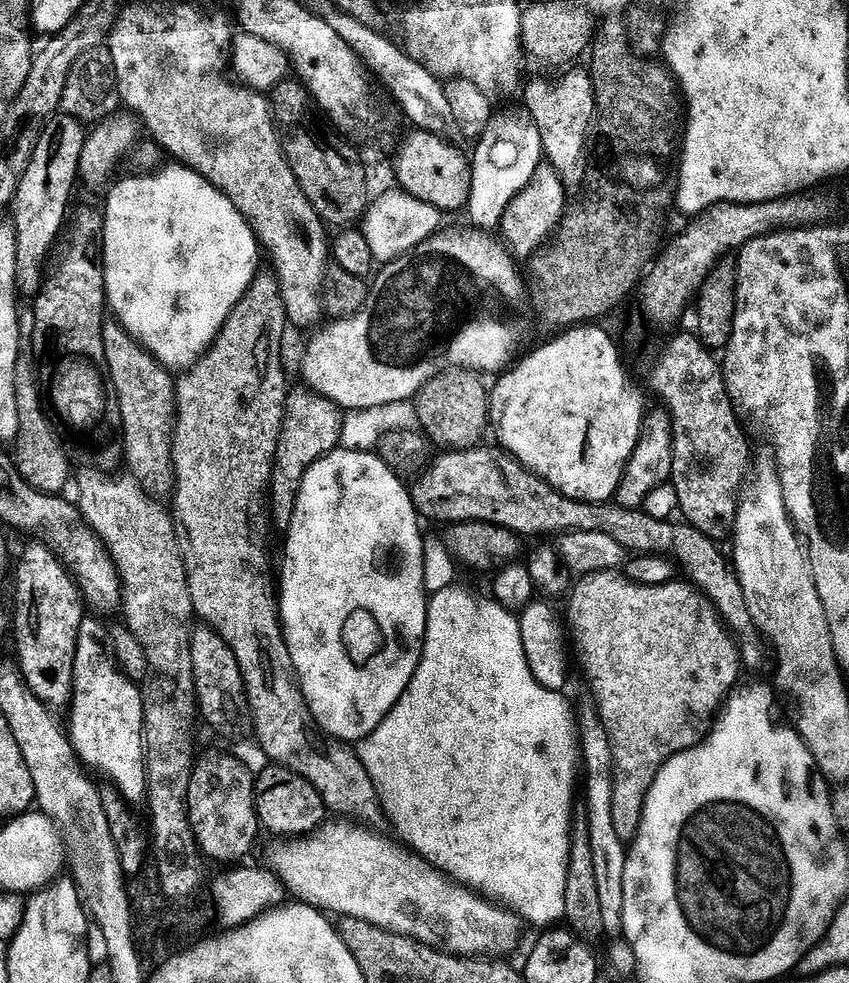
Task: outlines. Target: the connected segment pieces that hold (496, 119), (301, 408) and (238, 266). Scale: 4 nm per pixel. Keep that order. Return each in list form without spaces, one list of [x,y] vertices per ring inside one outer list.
[[[525,105],[500,107],[493,113],[493,116],[486,126],[485,132],[477,139],[475,154],[472,154],[473,179],[471,184],[471,198],[468,200],[466,209],[467,215],[470,214],[471,222],[482,232],[495,231],[502,222],[504,212],[509,204],[520,192],[527,188],[535,170],[543,163],[543,150],[541,131],[534,120],[531,112]]]
[[[315,394],[293,395],[288,402],[288,410],[284,414],[284,429],[280,435],[280,445],[276,451],[276,468],[272,472],[270,489],[270,516],[281,526],[292,523],[296,499],[304,481],[304,475],[327,452],[332,452],[340,445],[340,431],[343,430],[344,417],[341,409],[323,396]]]
[[[179,162],[169,163],[169,168],[161,167],[155,174],[139,174],[137,176],[125,176],[112,188],[108,196],[108,204],[103,205],[104,210],[104,285],[108,291],[108,302],[118,312],[120,323],[137,338],[149,351],[163,349],[167,353],[186,354],[186,352],[199,352],[203,355],[208,345],[216,340],[216,335],[222,330],[226,318],[238,306],[238,302],[247,295],[249,288],[253,287],[257,279],[256,267],[260,264],[260,252],[262,256],[262,244],[254,231],[253,225],[239,212],[237,201],[222,188],[207,180],[201,172],[186,164]]]

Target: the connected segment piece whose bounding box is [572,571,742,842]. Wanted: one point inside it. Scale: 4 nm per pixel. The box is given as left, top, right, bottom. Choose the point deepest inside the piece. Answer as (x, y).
(662, 662)

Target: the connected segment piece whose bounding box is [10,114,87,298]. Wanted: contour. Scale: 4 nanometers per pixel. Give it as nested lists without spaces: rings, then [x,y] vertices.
[[[61,115],[50,140],[42,138],[36,144],[30,166],[12,200],[10,216],[17,232],[17,291],[21,297],[34,298],[43,283],[43,273],[52,249],[67,221],[70,198],[79,179],[87,133],[75,117]]]

